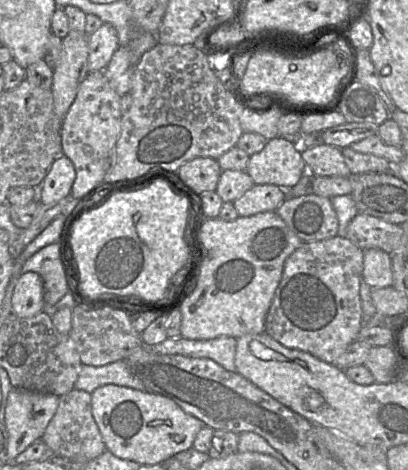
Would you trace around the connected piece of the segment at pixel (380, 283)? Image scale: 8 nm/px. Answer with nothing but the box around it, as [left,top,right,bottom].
[362,248,392,288]

